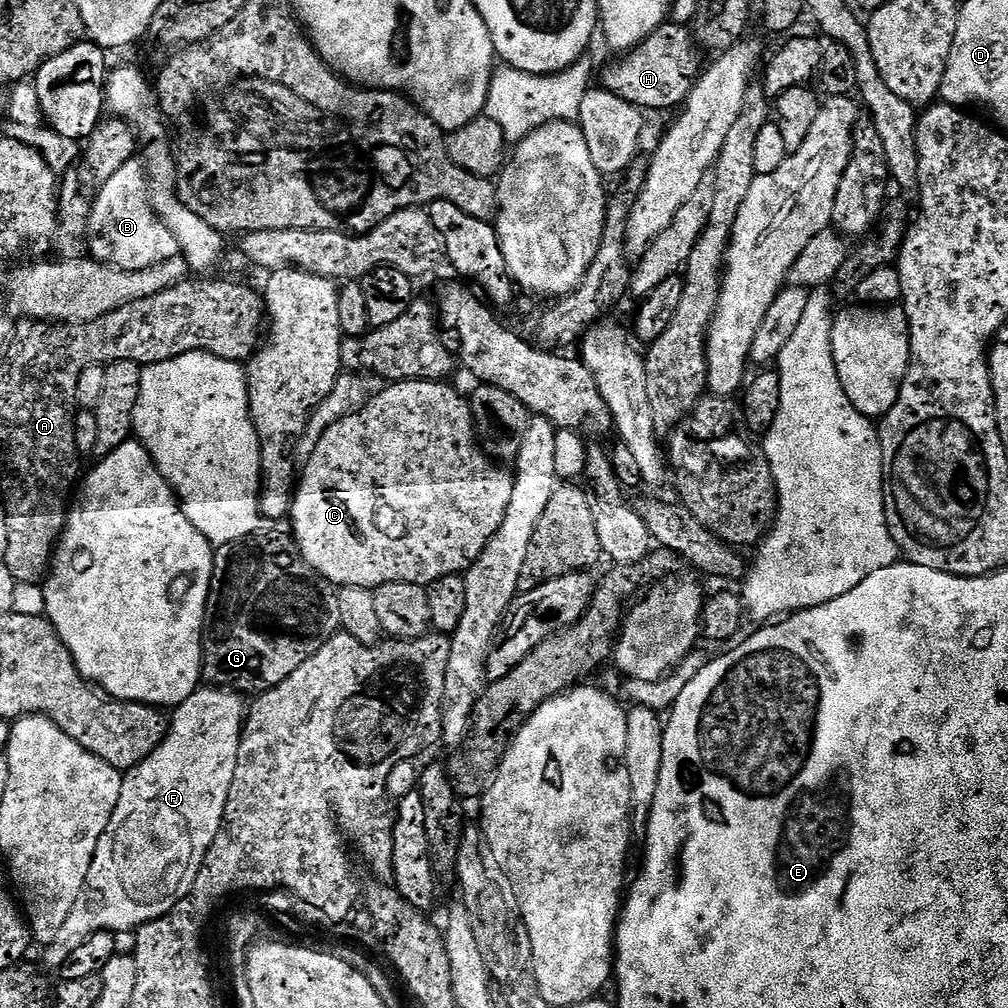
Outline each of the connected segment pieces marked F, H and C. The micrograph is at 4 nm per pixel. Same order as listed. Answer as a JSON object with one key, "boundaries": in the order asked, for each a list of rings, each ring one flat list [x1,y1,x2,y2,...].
{"boundaries":[[[201,686,193,692,190,698,186,698,180,704,175,705,173,716,170,716,170,725,167,735,164,736,164,742,137,768,131,769,130,774,124,776,124,785,122,794,118,798,116,813,112,816,112,822,108,825,108,831,98,842,98,850,94,854,94,862,90,862,90,874,86,874,84,883,84,893,80,895,80,900,70,910,70,918,66,918,66,926,58,934,55,944,51,945,45,952,46,962,56,970,61,969,66,961,72,957,86,941,94,934,99,932,110,932,121,934,120,932,135,933,137,928,148,925,155,920,160,920,163,916,169,916,175,908,180,905,184,897,192,892,194,882,202,870,202,866,208,857,208,851,214,846,214,842,220,833,220,827,224,824,224,815,226,814,226,802,230,798,230,786,234,782,234,774,238,766,240,744,244,738,244,726,250,715,250,708,244,705,245,697,241,693,231,690,225,690,215,686]],[[665,22,658,25,637,48,623,53,613,64,605,66,602,87,641,110,653,108,660,112,663,108,679,109,702,71,699,51,701,49,691,27]],[[402,380,389,383,381,392,369,400,367,404,349,412,338,422,334,422,322,434,318,446,307,457,308,465,303,465,298,476,296,495,292,497,290,513,291,535,294,537,295,551,299,552,307,564,322,578,340,588,380,588,383,584,406,582,431,586,436,580,447,576,467,573,472,564,486,550,486,546,494,538,498,526,502,526,502,518,506,518,506,506,510,506,510,494,514,494,513,473,499,468,490,459,489,453,482,447,478,439,478,429,472,418,472,405,464,400,448,385,438,380]]]}

